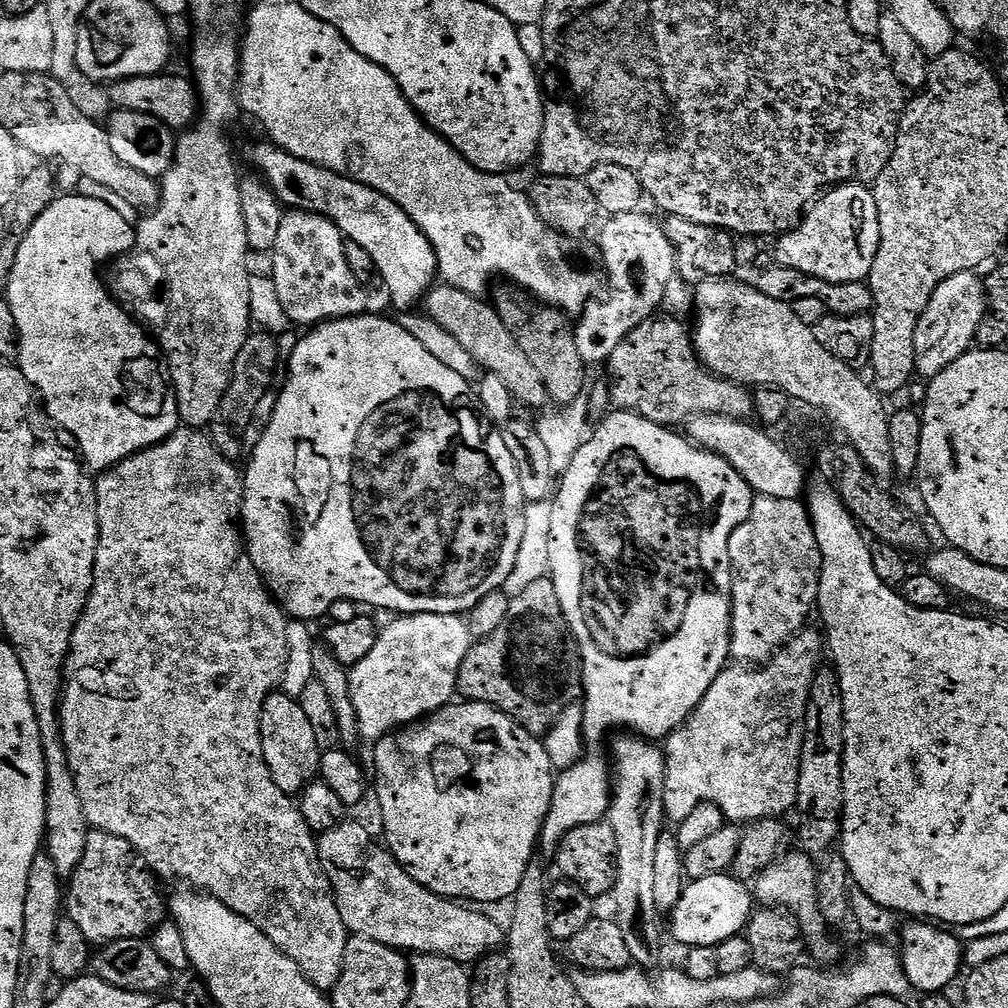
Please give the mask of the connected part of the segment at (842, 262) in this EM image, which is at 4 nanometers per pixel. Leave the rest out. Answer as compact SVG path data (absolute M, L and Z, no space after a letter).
M853 182L827 189L803 213L800 223L779 240L784 247L782 263L786 268L835 284L867 281L880 241L878 206L872 188Z

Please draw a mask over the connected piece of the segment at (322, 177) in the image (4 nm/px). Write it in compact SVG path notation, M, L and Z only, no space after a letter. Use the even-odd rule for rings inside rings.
M271 142L263 143L249 150L248 160L257 168L253 169L272 189L285 209L317 212L333 220L344 237L358 242L358 246L370 254L376 267L376 276L384 279L389 298L400 310L411 309L419 300L421 303L425 299L438 276L436 255L426 234L418 230L410 214L406 214L398 202L386 198L386 194L362 182L354 182L302 158L294 158L294 154L283 152Z

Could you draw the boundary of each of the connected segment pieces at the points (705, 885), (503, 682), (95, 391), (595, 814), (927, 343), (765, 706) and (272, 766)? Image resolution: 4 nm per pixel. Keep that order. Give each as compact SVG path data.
M731 874L707 876L701 880L694 880L685 887L676 908L670 913L672 936L678 943L685 944L684 948L688 950L696 947L716 948L717 945L726 942L726 938L741 935L747 929L748 919L752 916L753 911L754 896L745 881L738 880Z
M500 628L492 636L477 639L469 647L468 653L460 663L458 692L459 695L464 695L461 697L465 701L491 704L493 708L508 713L531 736L543 737L557 721L552 716L552 712L548 712L548 708L536 708L532 700L524 700L524 696L520 696L520 692L516 692L512 684L508 684L508 678L504 676L504 631Z
M75 194L57 195L51 206L42 210L40 217L32 223L30 230L24 236L22 246L18 246L18 258L14 258L14 270L10 274L6 293L10 310L14 310L14 319L18 321L18 334L20 335L18 363L22 374L26 374L26 378L38 393L39 399L40 396L44 399L44 408L48 411L49 418L54 423L61 424L76 439L83 463L96 474L105 473L109 468L122 462L127 456L135 455L155 444L161 444L182 424L173 401L170 399L170 381L166 371L166 357L160 351L159 344L149 335L144 325L139 320L129 316L126 309L116 301L115 296L106 287L105 281L104 284L100 281L100 263L103 260L109 259L108 261L111 261L113 258L123 256L124 253L132 249L135 241L136 229L133 224L126 222L123 211L106 206L106 202L98 202L98 198L86 198Z
M584 754L576 764L557 775L552 805L544 820L544 827L540 829L539 839L539 843L543 847L545 844L551 853L555 854L562 838L566 838L570 830L583 824L601 823L607 817L608 806L612 798L612 777L609 761L605 757L604 760L600 756Z
M975 271L959 272L937 286L928 305L918 318L914 334L914 348L917 353L938 351L955 332L960 332L961 349L968 350L973 347L980 331L980 323L986 315L984 282L979 275L977 277L976 275Z
M801 631L771 660L759 666L725 667L718 678L714 678L702 702L698 702L688 719L667 737L662 751L665 755L664 815L669 821L684 822L700 804L720 808L728 822L751 822L771 816L780 818L785 815L783 812L791 813L795 809L800 773L801 737L798 729L804 723L804 711L808 705L808 693L812 691L815 664L820 660L820 648L822 652L821 633L808 631Z
M282 690L273 691L265 697L260 710L260 737L270 778L274 778L274 786L278 786L278 790L298 794L309 781L317 779L322 749L297 697L288 696Z

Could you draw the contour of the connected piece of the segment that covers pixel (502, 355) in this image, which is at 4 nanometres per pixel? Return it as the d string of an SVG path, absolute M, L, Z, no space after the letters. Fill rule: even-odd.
M440 282L427 293L427 304L426 314L434 318L434 322L446 326L446 330L470 353L470 358L474 358L476 365L484 372L498 374L498 378L506 382L517 405L540 408L544 403L549 403L550 397L542 382L542 374L538 374L538 369L531 364L522 346L518 346L518 338L514 338L506 322L502 322L502 318L489 301L487 304L480 296L471 296L469 292L451 288L449 284Z

